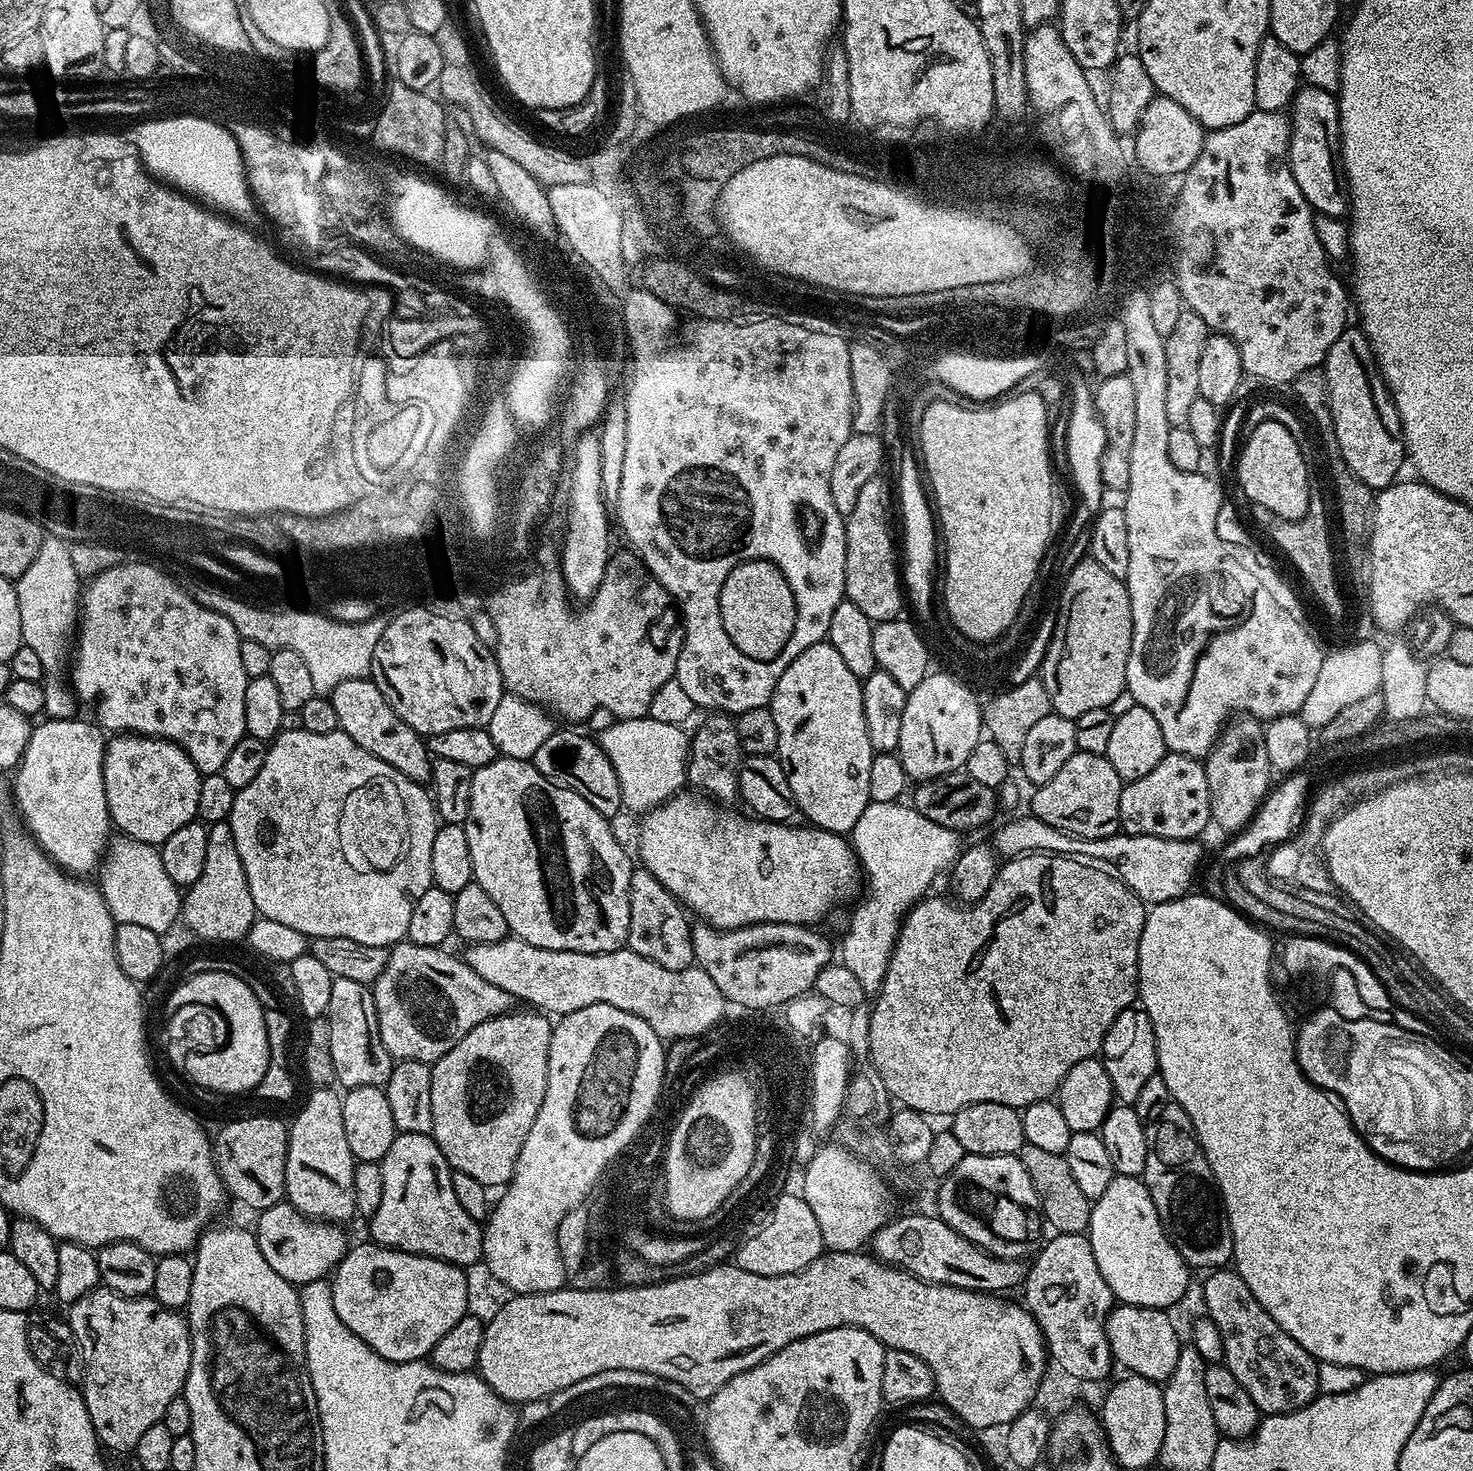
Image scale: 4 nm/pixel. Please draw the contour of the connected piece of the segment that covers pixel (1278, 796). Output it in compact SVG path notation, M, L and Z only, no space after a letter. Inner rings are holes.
M1297 770L1289 772L1283 777L1284 780L1280 785L1278 783L1268 792L1264 800L1260 804L1260 808L1252 816L1252 820L1239 833L1237 833L1224 847L1219 849L1218 855L1224 864L1235 865L1241 860L1251 860L1254 856L1259 856L1265 850L1271 849L1273 846L1283 844L1285 840L1291 839L1304 826L1306 819L1306 809L1310 804L1310 791L1308 792L1308 776L1307 771Z

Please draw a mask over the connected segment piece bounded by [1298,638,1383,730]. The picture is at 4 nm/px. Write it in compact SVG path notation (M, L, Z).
M1364 638L1358 640L1356 644L1325 655L1317 681L1314 682L1309 697L1306 698L1298 713L1309 729L1322 729L1336 717L1340 710L1379 691L1382 680L1383 647L1381 643L1374 641L1375 639L1372 638Z

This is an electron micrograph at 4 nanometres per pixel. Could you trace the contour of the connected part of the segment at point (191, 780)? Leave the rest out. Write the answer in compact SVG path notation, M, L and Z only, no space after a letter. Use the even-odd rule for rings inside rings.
M139 734L113 735L104 750L104 785L115 831L138 842L164 844L170 834L197 819L201 775L186 750L170 740Z

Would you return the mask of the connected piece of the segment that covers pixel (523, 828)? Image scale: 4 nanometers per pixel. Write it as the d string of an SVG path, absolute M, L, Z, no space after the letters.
M501 755L494 762L473 771L470 786L470 814L463 823L466 838L470 841L470 862L474 862L472 879L478 886L482 886L482 890L486 890L486 894L490 894L490 898L494 898L498 910L502 910L503 916L506 917L511 935L519 940L530 942L530 946L542 946L546 950L589 952L590 954L616 952L627 945L630 930L630 874L634 864L633 861L628 861L619 838L612 833L612 828L608 824L611 824L609 817L594 810L594 806L590 806L586 798L574 794L574 790L547 780L531 760L515 760Z

